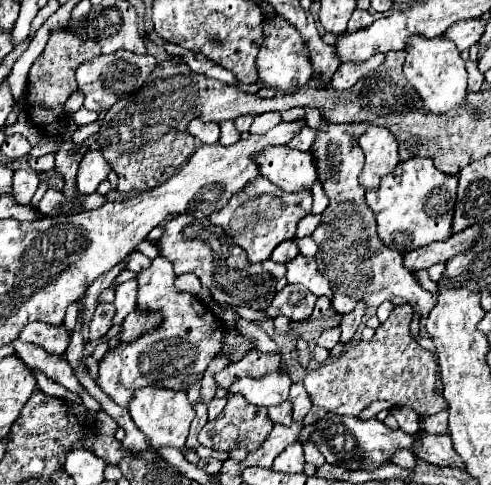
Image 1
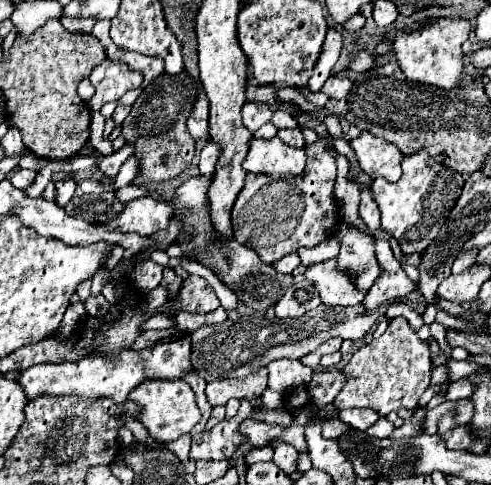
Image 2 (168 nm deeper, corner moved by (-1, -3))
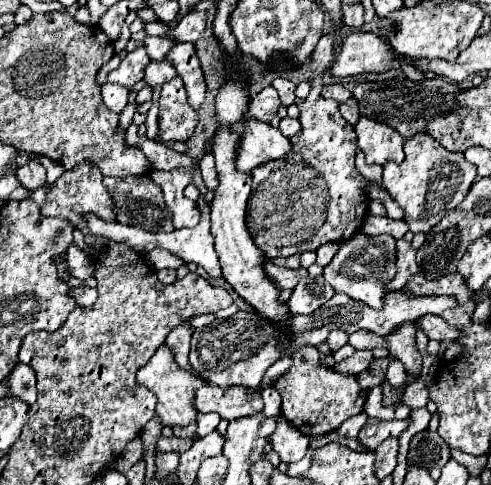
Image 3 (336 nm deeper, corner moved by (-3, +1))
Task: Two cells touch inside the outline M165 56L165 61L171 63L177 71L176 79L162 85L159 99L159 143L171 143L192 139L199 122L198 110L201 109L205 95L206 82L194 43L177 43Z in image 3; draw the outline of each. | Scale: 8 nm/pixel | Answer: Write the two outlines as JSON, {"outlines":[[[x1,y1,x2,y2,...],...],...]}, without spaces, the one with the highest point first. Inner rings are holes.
{"outlines":[[[177,43,165,56,185,84,189,104,196,110,201,109,205,95,206,82,194,43]],[[180,76,162,85,159,99,159,143,171,143,192,139,199,114,189,104,185,84]]]}

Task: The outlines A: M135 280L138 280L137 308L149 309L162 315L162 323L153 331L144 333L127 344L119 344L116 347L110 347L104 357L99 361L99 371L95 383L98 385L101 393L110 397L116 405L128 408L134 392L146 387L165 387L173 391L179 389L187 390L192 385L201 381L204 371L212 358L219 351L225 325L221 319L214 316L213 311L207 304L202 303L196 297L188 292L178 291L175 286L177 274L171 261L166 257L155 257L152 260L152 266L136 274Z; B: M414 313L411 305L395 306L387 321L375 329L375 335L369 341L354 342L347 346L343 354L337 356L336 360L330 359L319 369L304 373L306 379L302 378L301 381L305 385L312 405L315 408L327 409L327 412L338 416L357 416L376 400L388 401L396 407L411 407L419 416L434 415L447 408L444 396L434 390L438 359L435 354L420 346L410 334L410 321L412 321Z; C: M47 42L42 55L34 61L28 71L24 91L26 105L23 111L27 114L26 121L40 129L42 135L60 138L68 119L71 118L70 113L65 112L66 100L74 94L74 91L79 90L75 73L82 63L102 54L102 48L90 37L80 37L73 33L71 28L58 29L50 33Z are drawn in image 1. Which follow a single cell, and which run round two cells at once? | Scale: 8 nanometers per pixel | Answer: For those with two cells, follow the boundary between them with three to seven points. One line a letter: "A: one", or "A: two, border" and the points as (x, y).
A: one
B: one
C: one

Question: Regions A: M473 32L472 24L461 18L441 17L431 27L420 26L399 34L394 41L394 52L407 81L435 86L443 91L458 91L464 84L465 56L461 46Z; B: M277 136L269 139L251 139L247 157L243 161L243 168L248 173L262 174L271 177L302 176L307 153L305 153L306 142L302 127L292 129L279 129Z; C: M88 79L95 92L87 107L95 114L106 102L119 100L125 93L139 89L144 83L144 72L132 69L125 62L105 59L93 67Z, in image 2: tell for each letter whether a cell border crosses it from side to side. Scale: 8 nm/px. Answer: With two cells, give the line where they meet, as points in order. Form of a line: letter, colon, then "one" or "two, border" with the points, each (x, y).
A: one
B: two, border (276, 137), (288, 145), (303, 148)
C: one

